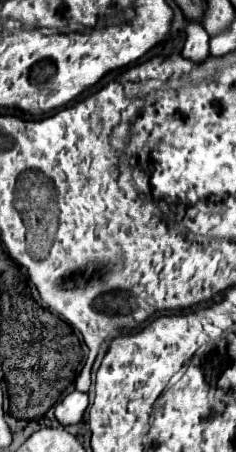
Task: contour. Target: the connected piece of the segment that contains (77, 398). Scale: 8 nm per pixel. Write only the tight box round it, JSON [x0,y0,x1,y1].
[56,390,88,426]

